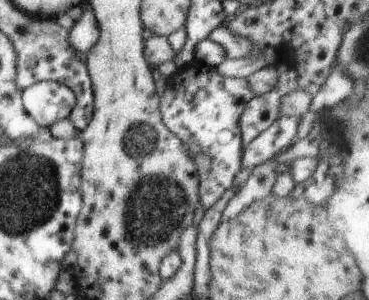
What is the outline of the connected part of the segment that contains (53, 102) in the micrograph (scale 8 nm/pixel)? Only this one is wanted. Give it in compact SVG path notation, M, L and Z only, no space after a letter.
M53 80L40 81L25 88L22 97L29 117L43 127L68 118L77 103L77 97L69 87Z

